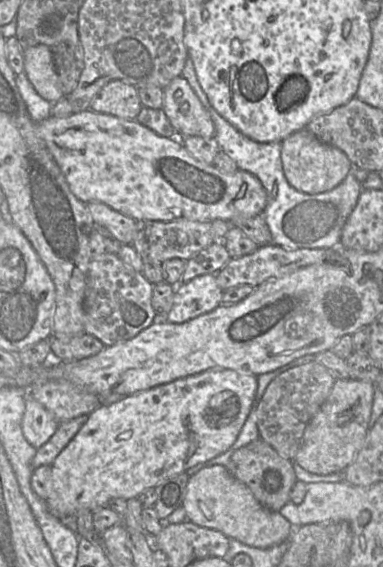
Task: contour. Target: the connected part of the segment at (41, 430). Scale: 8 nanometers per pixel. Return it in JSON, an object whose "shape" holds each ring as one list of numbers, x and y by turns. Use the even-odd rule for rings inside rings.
{"shape":[[28,392,21,423,22,433,27,442,36,449,40,448,55,433,58,423,54,415]]}

